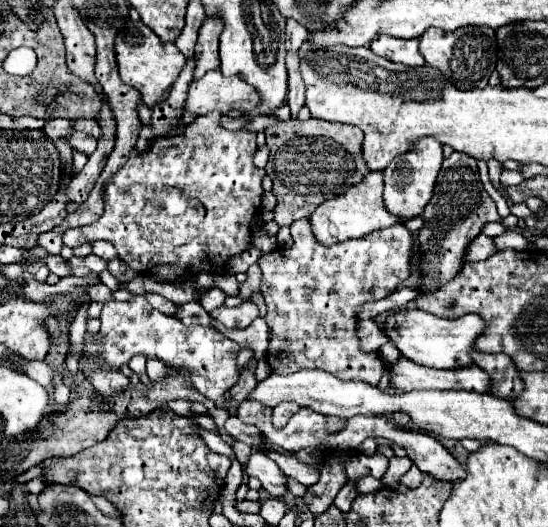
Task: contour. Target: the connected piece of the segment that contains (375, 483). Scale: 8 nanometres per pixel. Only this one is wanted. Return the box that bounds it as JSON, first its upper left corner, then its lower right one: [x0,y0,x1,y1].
[355,476,382,494]

